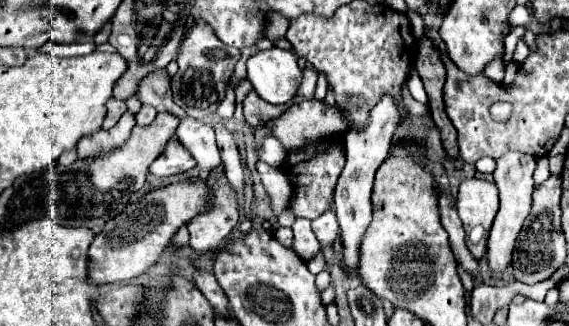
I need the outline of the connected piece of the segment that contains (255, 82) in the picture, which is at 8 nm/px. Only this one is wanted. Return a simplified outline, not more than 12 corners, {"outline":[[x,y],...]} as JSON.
{"outline":[[256,51],[248,79],[268,103],[288,103],[302,81],[292,51]]}

